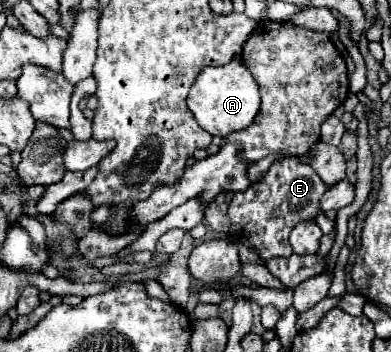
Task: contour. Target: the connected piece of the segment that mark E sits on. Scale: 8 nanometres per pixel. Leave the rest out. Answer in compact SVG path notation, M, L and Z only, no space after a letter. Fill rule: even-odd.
M294 156L278 160L270 166L260 182L252 184L246 192L234 194L228 208L228 216L232 220L230 238L236 244L244 244L256 250L264 260L288 258L292 254L292 246L288 244L290 230L300 222L316 220L316 216L322 212L320 198L326 190L326 184L322 184L312 166L302 164Z

